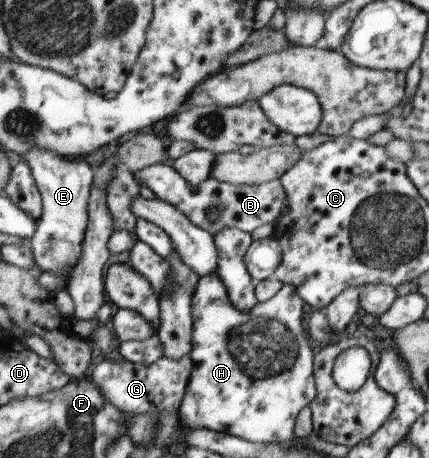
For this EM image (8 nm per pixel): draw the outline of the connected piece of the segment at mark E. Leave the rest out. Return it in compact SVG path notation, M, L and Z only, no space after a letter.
M32 148L26 156L22 157L23 160L26 160L30 165L30 168L33 170L34 178L37 180L38 188L41 189L41 193L43 196L43 215L41 216L41 220L39 221L39 225L37 226L36 235L31 239L31 252L33 253L34 260L36 264L40 267L40 270L44 272L56 272L56 274L62 274L62 276L66 276L68 278L68 282L70 282L70 275L74 272L74 268L76 268L76 264L80 262L80 256L82 256L82 246L84 246L84 239L86 238L86 231L89 228L89 202L90 202L90 192L92 191L92 184L94 182L94 174L95 169L81 158L64 158L62 154L58 154L58 152L50 152L50 150L46 150L46 148Z

